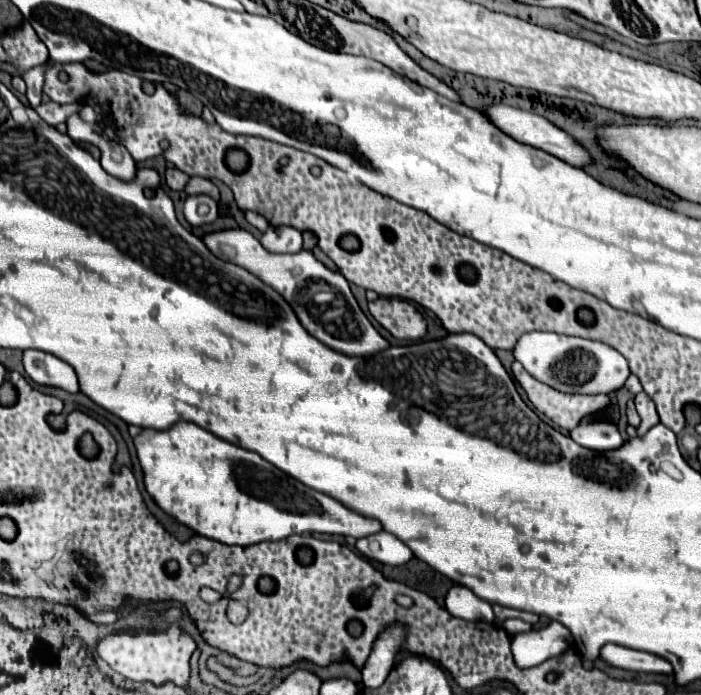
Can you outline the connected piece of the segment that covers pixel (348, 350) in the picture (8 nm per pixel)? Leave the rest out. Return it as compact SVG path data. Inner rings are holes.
M230 228L230 230L216 230L202 236L206 248L222 258L224 262L232 262L236 266L242 266L244 270L256 274L258 280L274 288L282 294L282 298L292 306L302 326L320 342L330 346L336 352L342 352L346 356L372 356L382 352L390 346L390 342L372 326L370 318L362 312L356 296L350 290L350 282L338 274L326 268L312 250L300 250L296 254L274 254L268 252L248 230L242 228ZM320 286L328 286L328 292L332 294L332 302L318 304L316 294L320 292Z

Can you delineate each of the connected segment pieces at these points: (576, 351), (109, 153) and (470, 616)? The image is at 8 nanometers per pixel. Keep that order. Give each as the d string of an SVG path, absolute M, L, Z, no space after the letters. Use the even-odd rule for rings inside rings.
M528 332L518 340L514 348L514 358L532 374L536 380L552 388L572 388L578 394L600 394L620 390L630 376L628 360L612 346L598 340L588 340L580 336L566 336L556 332ZM560 376L566 376L562 380Z
M106 146L106 152L100 156L102 168L114 176L114 178L122 178L122 180L134 180L138 166L134 162L134 158L130 156L130 152L122 146Z
M452 586L446 594L446 610L464 620L494 620L492 606L484 600L480 600L470 588L466 586Z

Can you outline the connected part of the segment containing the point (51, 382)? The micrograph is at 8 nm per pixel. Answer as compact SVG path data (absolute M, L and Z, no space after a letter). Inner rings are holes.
M24 350L24 370L26 374L42 386L56 386L66 392L78 392L78 376L70 364L56 358L54 354L42 350Z

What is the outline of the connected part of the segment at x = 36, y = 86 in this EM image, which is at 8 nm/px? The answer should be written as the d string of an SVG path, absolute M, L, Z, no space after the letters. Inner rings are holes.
M49 63L36 66L32 70L28 70L24 74L24 80L26 80L26 97L30 106L36 108L40 104L40 98L42 98L42 88L45 80L45 71L49 67Z

